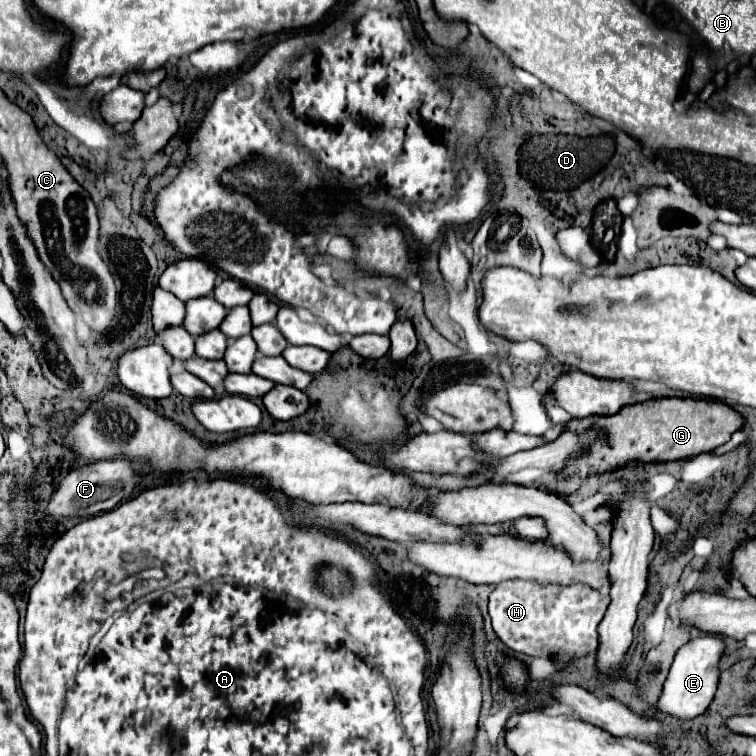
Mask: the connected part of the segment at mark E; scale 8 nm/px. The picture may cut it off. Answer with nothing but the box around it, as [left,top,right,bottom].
[657,633,723,721]

